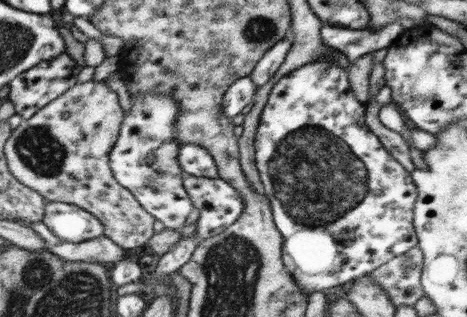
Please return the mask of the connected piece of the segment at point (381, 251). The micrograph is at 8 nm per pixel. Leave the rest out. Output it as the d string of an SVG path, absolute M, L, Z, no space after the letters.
M322 60L301 66L280 78L272 87L268 101L266 101L260 114L258 129L254 138L254 164L258 169L259 179L264 185L264 195L271 205L273 222L283 238L282 260L285 269L293 276L295 283L301 288L301 292L306 294L308 298L314 290L322 292L328 288L350 282L350 280L356 281L360 276L370 274L375 268L408 252L419 243L413 224L414 205L417 199L415 182L411 173L382 147L380 138L369 130L365 122L365 113L365 104L358 101L351 90L347 69L340 68L331 60Z

